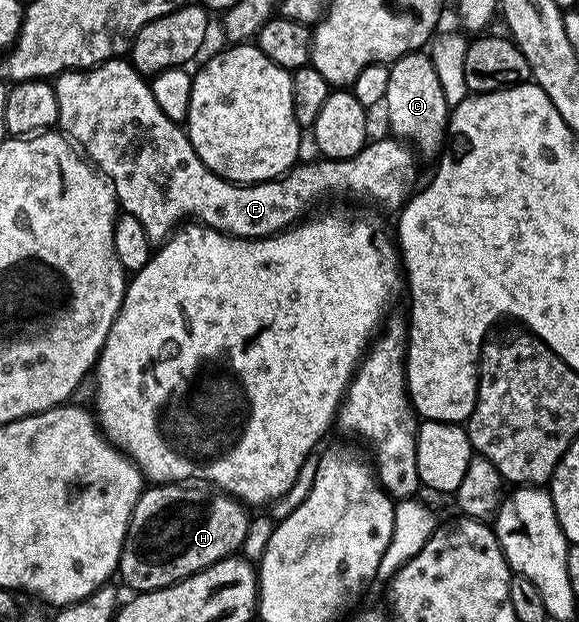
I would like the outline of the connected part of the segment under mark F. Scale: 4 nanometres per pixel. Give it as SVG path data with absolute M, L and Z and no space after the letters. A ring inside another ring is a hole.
M128 59L104 61L90 69L70 69L55 78L54 88L58 99L59 128L107 177L108 184L116 192L119 208L134 215L134 219L142 223L142 231L146 231L148 242L153 247L163 245L181 223L191 221L208 225L231 237L270 237L297 224L309 212L307 209L323 197L357 197L360 201L369 201L372 205L381 205L384 209L396 211L417 188L417 154L405 142L391 135L385 135L380 142L376 142L376 139L369 140L364 149L350 159L315 159L309 165L297 163L283 177L275 177L272 181L227 181L210 171L210 167L206 167L202 159L198 159L187 132L177 122L166 117L151 93L149 82Z

